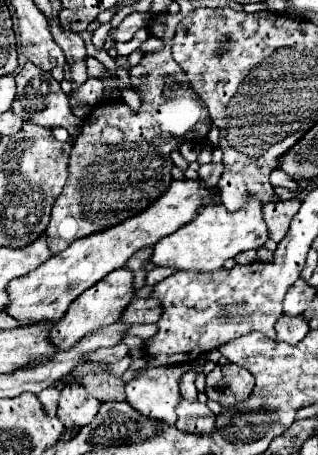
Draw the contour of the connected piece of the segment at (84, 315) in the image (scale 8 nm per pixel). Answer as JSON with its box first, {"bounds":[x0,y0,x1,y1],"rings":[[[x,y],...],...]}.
{"bounds":[50,268,134,350],"rings":[[[122,268],[122,270],[114,270],[114,274],[108,274],[106,278],[102,278],[102,282],[98,282],[98,286],[92,286],[90,290],[86,290],[82,296],[78,296],[66,316],[58,322],[58,326],[54,326],[50,330],[50,338],[52,342],[62,348],[62,350],[68,350],[72,348],[80,338],[84,338],[88,332],[92,330],[98,330],[102,326],[108,326],[116,320],[120,320],[122,316],[122,310],[132,302],[134,298],[134,274],[128,270],[128,268]]]}

